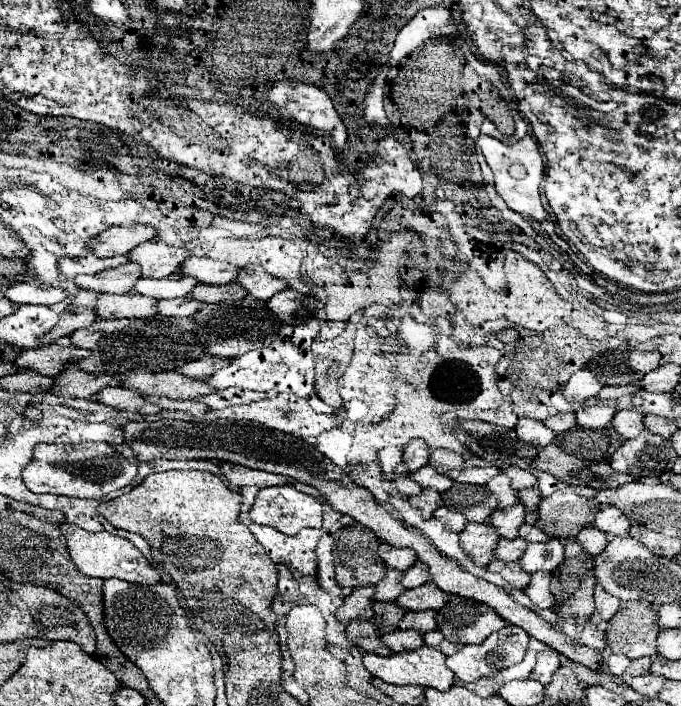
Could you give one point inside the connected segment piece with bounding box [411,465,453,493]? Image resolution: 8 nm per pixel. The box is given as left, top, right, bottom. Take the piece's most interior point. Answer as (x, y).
(425, 477)

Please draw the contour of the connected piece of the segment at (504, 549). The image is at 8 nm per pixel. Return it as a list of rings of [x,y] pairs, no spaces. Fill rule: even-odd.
[[[519,537],[511,539],[511,541],[509,539],[499,539],[499,545],[495,547],[495,557],[505,561],[505,563],[517,561],[523,555],[525,547],[527,547],[527,543],[523,539],[519,539]]]

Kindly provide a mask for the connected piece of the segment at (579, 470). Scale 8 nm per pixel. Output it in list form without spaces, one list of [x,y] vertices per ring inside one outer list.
[[[555,443],[539,449],[537,457],[529,465],[533,469],[553,475],[565,485],[579,485],[579,487],[593,487],[593,489],[619,487],[635,479],[627,473],[615,473],[607,461],[581,461],[565,453]]]

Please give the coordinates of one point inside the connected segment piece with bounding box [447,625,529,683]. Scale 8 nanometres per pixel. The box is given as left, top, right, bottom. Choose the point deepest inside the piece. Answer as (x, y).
(505, 647)

